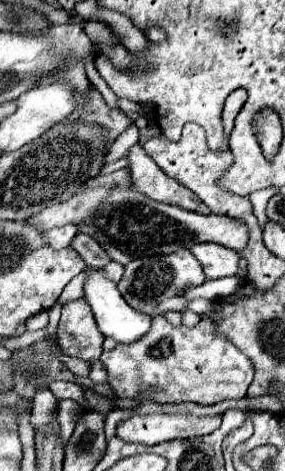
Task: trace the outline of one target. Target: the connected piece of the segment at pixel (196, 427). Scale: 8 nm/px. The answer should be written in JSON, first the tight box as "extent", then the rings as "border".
{"extent":[118,414,220,444],"border":[[[134,414],[118,424],[118,438],[126,442],[160,444],[164,440],[186,440],[210,434],[220,428],[220,416],[190,414]]]}

